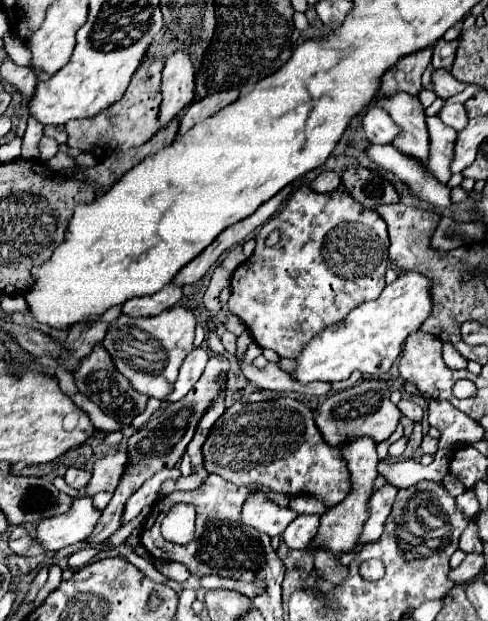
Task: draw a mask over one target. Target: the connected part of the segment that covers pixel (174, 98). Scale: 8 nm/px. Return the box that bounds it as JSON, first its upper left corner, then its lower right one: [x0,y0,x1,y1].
[159,51,195,127]

